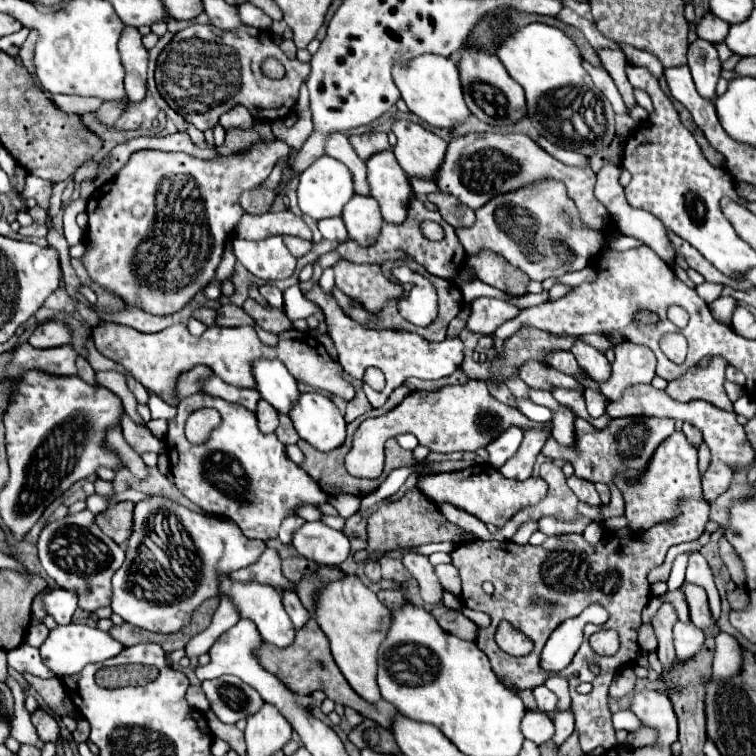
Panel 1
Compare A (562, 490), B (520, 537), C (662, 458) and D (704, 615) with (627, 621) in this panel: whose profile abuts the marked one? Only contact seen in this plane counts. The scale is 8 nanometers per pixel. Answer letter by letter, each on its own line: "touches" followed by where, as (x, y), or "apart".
A: touches (495, 539)
B: touches (519, 543)
C: touches (670, 519)
D: apart

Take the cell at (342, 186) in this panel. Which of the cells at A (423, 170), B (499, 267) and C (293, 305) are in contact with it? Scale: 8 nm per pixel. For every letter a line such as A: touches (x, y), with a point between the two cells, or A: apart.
A: apart
B: apart
C: apart

